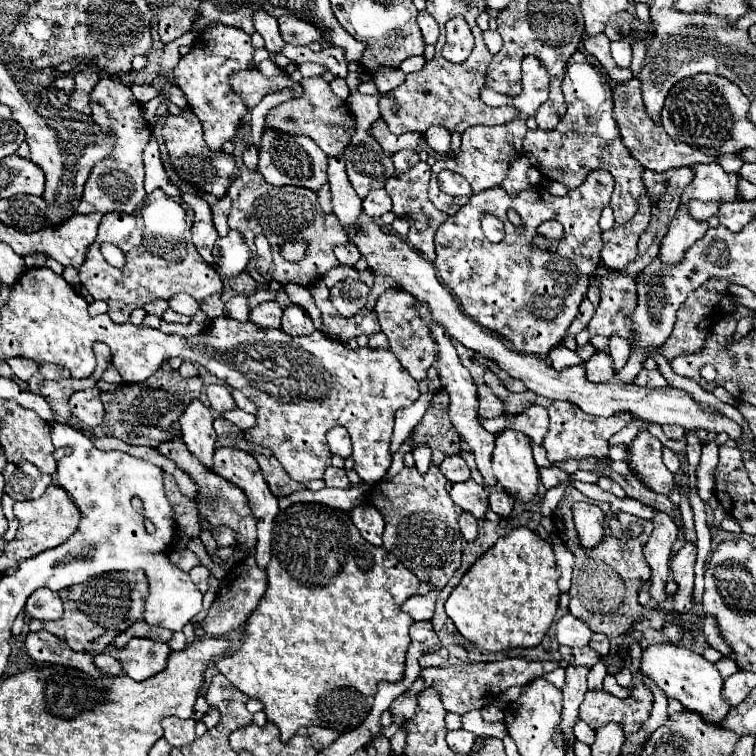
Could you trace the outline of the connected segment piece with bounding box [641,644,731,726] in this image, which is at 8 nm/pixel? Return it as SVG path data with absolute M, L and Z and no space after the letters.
M663 644L643 650L641 674L653 678L669 698L679 700L687 710L701 714L701 718L711 726L721 726L727 712L731 710L731 704L727 706L723 698L723 678L719 670L691 648Z

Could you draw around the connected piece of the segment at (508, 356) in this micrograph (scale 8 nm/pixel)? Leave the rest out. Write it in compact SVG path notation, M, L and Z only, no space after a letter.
M363 212L363 220L359 220L359 228L355 228L355 232L349 234L349 242L359 246L359 252L365 256L367 266L369 266L369 270L373 274L373 280L375 280L375 284L371 286L369 296L367 296L367 304L365 304L367 310L375 308L377 298L385 290L403 288L405 292L415 296L415 300L423 300L423 304L427 304L427 308L431 308L431 316L435 316L435 322L443 324L445 332L451 338L459 340L465 348L475 350L477 354L493 360L511 378L517 378L517 380L525 382L527 390L535 392L537 396L545 396L549 400L573 402L585 414L593 414L593 416L613 416L615 412L625 410L625 412L631 412L635 418L641 418L645 422L679 424L679 426L683 426L687 430L705 430L705 432L715 432L715 434L727 432L731 440L741 444L741 426L737 422L733 422L731 418L715 412L713 408L701 406L687 392L683 392L679 388L671 388L671 386L665 386L665 388L641 388L637 384L613 384L613 382L591 384L587 380L587 376L585 376L585 366L583 366L583 372L581 372L581 364L557 372L543 358L509 350L503 344L501 338L497 338L495 334L483 332L481 326L473 318L467 318L463 312L459 312L457 302L451 296L451 292L445 290L445 286L437 280L435 268L433 268L431 262L427 262L415 248L411 248L399 236L383 234L379 224L373 218L369 218L365 212Z

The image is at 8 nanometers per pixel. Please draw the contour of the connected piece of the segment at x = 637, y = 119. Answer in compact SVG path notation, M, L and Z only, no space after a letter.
M637 78L627 80L627 84L617 84L613 88L613 112L615 112L615 120L621 132L621 140L627 146L627 150L631 152L631 156L643 164L643 168L653 170L653 172L665 172L671 168L679 168L679 166L691 166L697 162L715 162L715 156L705 156L701 154L697 148L691 148L687 144L675 142L667 136L667 132L663 130L661 124L651 124L651 118L643 106L643 98L641 98L641 82Z

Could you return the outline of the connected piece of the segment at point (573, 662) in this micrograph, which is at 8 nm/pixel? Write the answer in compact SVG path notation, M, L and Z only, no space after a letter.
M561 646L559 652L561 652L563 660L569 666L589 666L591 668L591 666L595 666L601 660L601 656L593 648L589 648L589 646L583 646L583 648L567 648L567 646Z

